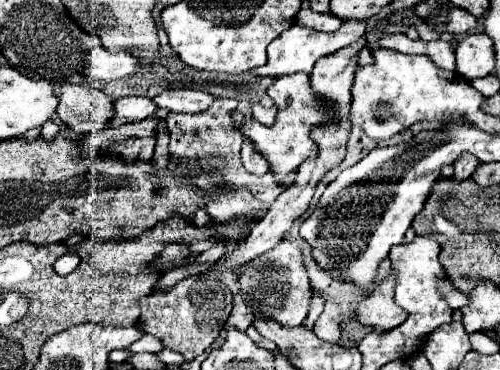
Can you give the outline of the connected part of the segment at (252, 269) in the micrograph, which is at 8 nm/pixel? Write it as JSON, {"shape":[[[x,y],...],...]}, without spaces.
{"shape":[[[281,240],[269,252],[253,258],[249,264],[237,268],[241,296],[259,320],[277,320],[281,326],[301,326],[309,312],[311,286],[301,260],[301,248],[289,240]]]}

